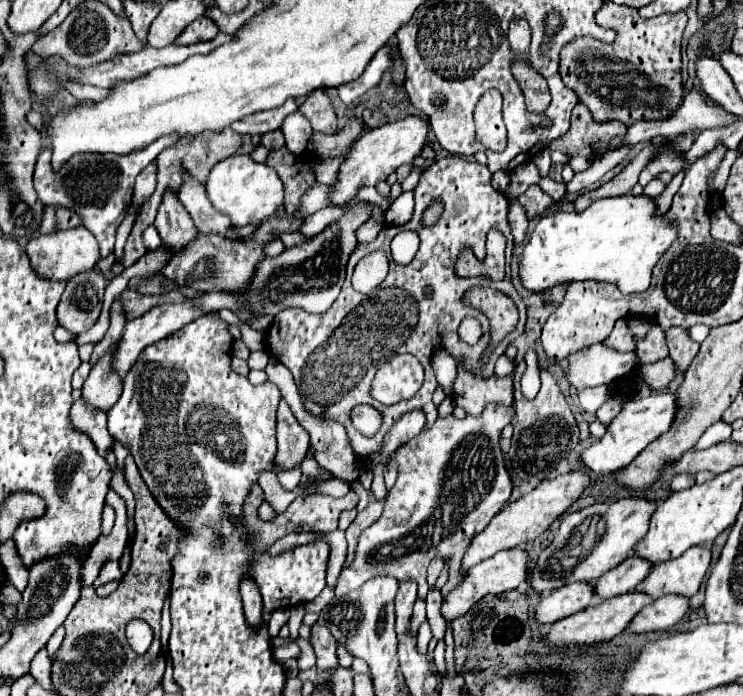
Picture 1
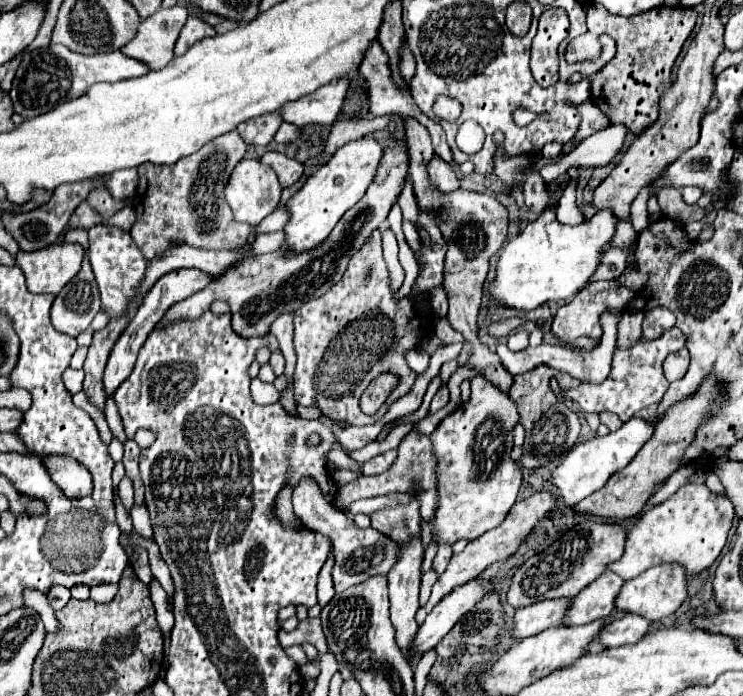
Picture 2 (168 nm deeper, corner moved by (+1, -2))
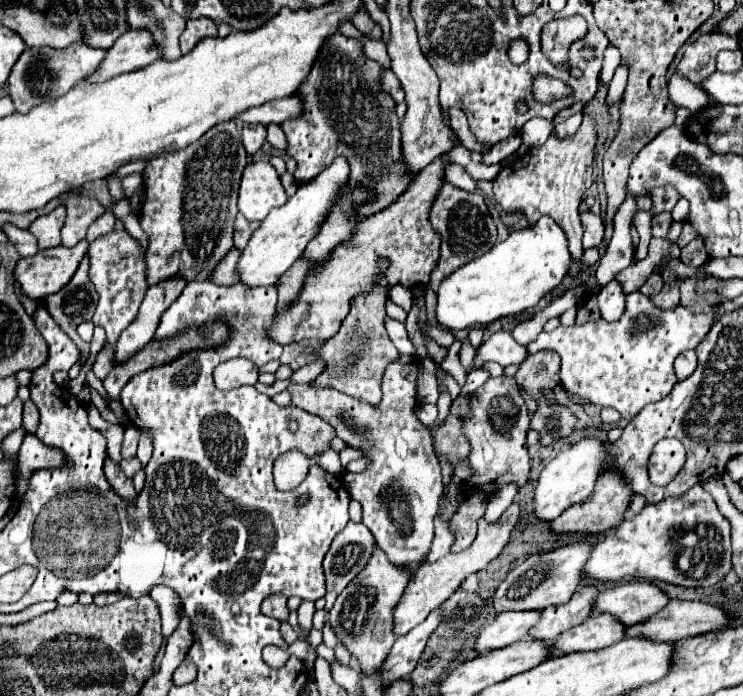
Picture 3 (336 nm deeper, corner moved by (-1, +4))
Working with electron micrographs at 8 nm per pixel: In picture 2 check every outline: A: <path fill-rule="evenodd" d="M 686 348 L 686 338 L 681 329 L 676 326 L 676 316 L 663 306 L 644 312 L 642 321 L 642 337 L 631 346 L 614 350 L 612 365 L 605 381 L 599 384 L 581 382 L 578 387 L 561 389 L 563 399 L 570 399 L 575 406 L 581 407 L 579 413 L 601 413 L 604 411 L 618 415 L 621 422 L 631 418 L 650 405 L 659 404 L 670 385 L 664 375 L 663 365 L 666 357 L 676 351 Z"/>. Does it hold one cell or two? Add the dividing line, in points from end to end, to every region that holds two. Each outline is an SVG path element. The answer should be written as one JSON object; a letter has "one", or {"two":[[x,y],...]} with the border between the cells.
{"A":{"two":[[675,326],[667,328],[651,339],[644,335],[642,336]]}}

